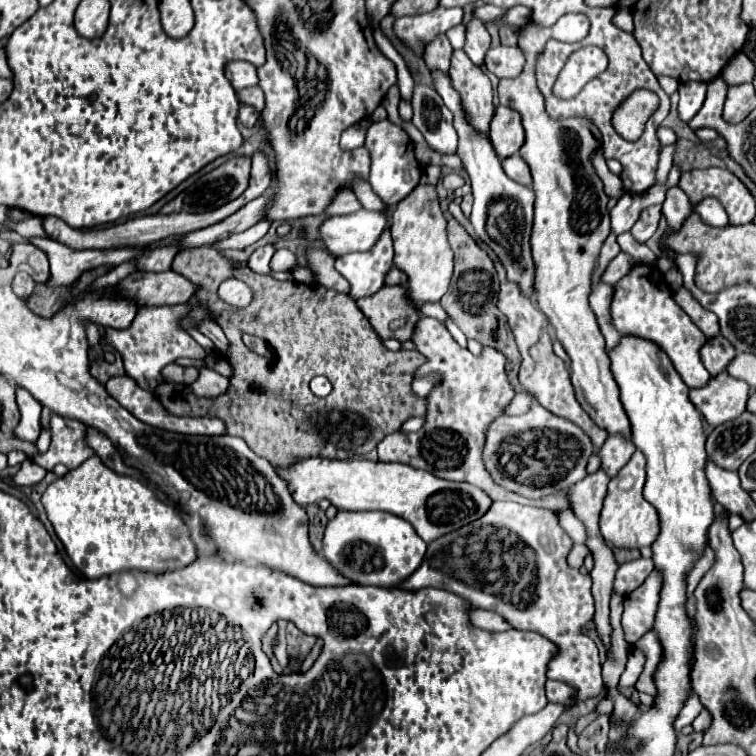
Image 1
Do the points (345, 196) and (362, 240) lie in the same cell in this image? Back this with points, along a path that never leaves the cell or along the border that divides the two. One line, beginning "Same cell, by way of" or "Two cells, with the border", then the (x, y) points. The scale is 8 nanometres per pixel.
Two cells, with the border (326, 216), (346, 215), (349, 213), (357, 212), (362, 208)

